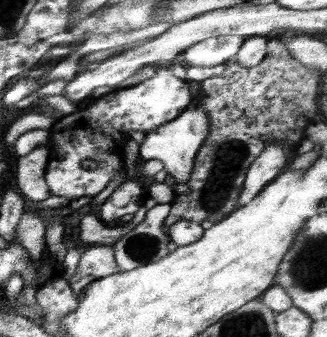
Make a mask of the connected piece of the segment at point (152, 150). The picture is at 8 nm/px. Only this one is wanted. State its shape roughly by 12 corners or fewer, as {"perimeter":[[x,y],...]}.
{"perimeter":[[191,105],[146,132],[139,165],[158,159],[185,184],[210,130]]}

